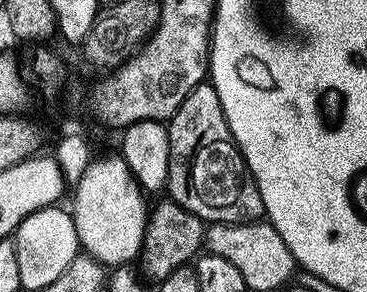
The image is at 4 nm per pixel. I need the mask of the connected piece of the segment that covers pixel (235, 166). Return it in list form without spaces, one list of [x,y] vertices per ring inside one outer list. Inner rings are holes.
[[[212,82],[200,83],[167,126],[171,141],[167,195],[172,202],[195,213],[206,225],[259,223],[266,218],[263,197],[243,153],[237,148],[223,113],[223,101],[219,101]]]

